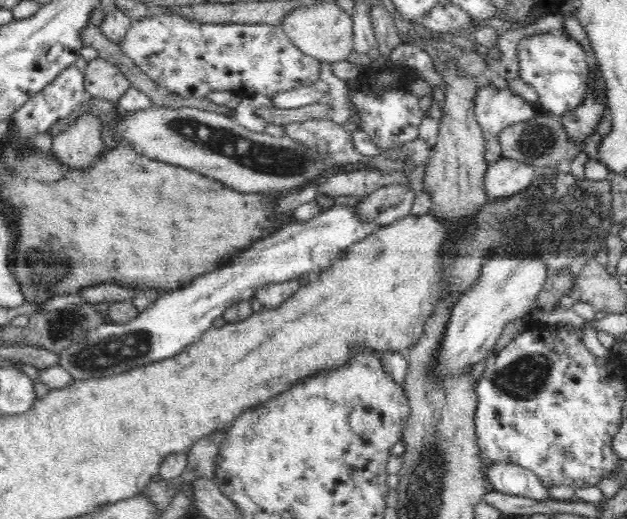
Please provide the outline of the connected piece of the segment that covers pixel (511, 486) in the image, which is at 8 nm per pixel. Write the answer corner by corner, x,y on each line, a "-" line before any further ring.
491,464
485,477
494,490
535,500
549,498
546,486
527,468
515,464

